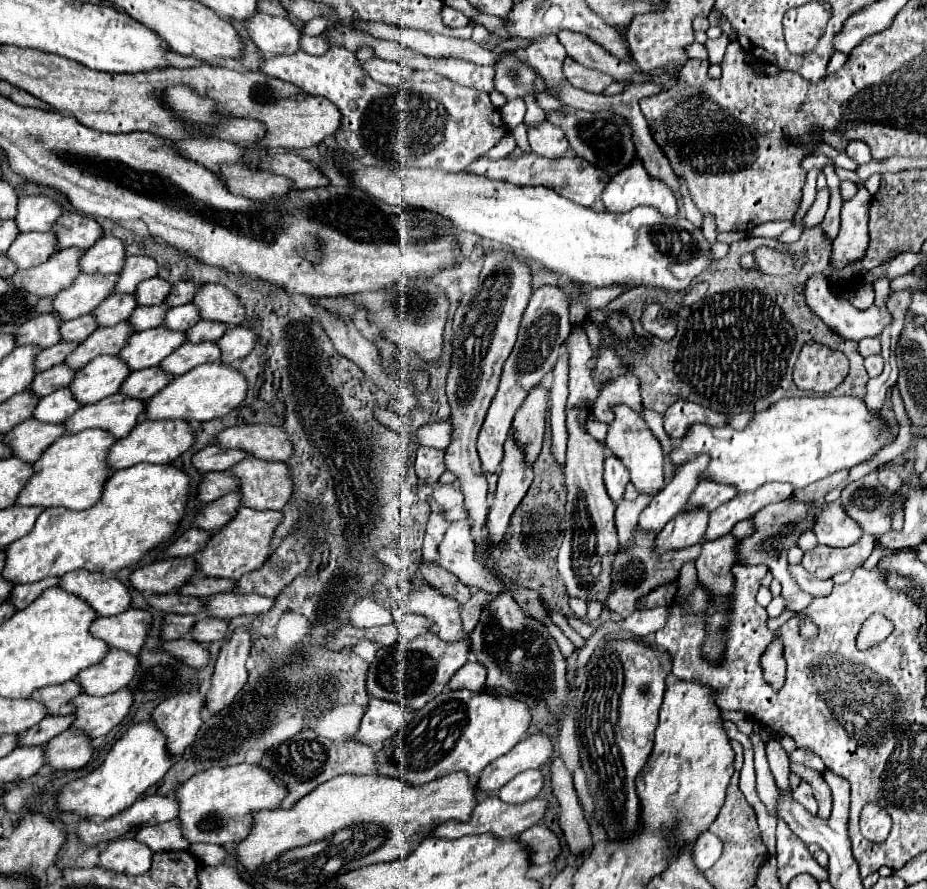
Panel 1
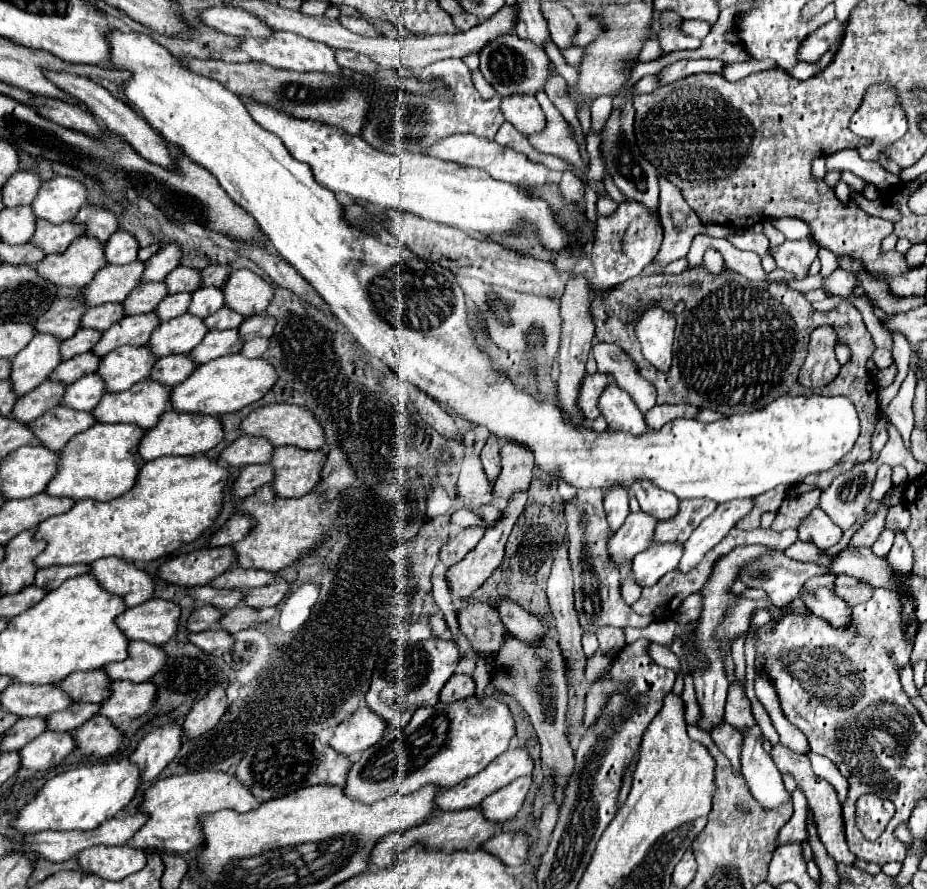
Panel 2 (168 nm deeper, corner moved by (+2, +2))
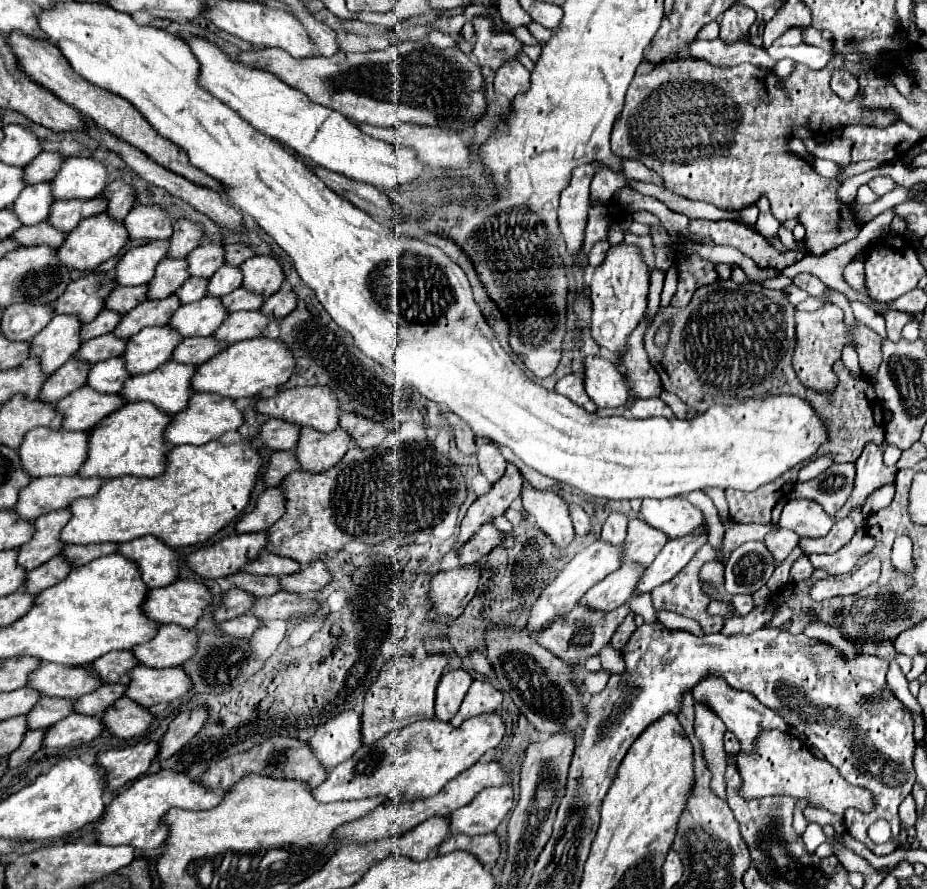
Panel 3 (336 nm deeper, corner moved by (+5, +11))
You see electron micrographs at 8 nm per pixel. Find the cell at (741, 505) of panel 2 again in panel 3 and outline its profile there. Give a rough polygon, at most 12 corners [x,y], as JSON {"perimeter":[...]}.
{"perimeter":[[706,536],[668,540],[644,570],[634,594],[672,580]]}

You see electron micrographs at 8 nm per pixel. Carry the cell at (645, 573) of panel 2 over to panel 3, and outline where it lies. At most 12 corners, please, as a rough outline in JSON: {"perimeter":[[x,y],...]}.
{"perimeter":[[622,564],[584,594],[580,604],[602,612],[630,600],[644,568]]}

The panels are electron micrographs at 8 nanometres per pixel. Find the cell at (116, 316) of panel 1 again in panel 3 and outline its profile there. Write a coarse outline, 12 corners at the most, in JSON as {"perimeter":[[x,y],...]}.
{"perimeter":[[186,258],[162,260],[148,298],[174,294],[190,278]]}

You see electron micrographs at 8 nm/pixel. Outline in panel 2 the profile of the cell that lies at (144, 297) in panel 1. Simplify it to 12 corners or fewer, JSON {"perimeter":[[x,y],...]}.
{"perimeter":[[177,267],[165,277],[167,293],[199,287],[199,271]]}

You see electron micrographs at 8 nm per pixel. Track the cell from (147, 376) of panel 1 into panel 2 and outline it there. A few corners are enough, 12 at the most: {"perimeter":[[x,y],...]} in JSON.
{"perimeter":[[187,355],[161,357],[149,379],[165,387],[181,383],[197,365]]}

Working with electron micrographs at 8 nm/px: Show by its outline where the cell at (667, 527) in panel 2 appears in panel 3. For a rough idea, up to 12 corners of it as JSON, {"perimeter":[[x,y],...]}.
{"perimeter":[[630,520],[622,564],[650,566],[668,536]]}

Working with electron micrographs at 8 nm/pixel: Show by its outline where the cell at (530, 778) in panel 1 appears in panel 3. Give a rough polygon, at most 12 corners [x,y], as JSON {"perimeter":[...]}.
{"perimeter":[[512,786],[482,790],[450,814],[450,832],[492,834],[514,806]]}

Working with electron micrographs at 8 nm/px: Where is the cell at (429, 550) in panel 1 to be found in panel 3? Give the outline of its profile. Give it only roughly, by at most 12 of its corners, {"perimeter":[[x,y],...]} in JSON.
{"perimeter":[[471,652],[474,671],[486,676],[493,671],[485,654]]}

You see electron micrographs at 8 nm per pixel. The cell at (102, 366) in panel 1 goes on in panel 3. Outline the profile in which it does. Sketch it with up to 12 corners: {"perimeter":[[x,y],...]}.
{"perimeter":[[170,326],[140,330],[124,354],[132,376],[172,358],[182,336]]}

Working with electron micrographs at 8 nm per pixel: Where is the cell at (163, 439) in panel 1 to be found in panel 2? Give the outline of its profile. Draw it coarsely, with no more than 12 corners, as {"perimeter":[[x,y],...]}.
{"perimeter":[[161,415],[139,443],[143,461],[201,455],[223,439],[219,419]]}

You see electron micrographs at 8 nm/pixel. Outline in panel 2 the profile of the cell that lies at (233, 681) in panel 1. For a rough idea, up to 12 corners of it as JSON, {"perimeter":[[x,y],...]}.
{"perimeter":[[217,683],[193,705],[183,723],[197,737],[217,725],[227,709],[229,683]]}

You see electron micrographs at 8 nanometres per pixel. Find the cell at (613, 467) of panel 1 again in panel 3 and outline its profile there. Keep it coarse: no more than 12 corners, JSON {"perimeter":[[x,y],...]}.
{"perimeter":[[612,512],[602,528],[602,540],[620,546],[626,540],[626,516]]}

